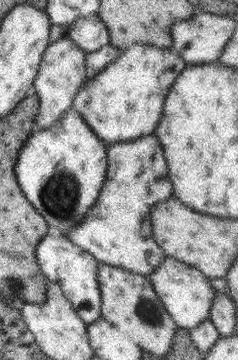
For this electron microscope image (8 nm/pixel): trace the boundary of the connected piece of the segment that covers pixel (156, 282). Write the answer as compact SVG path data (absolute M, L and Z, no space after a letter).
M167 256L163 263L148 275L155 293L158 295L161 304L165 306L167 313L179 328L190 330L201 321L210 319L211 305L216 290L209 284L209 277L203 275L202 271L179 261L178 259Z

